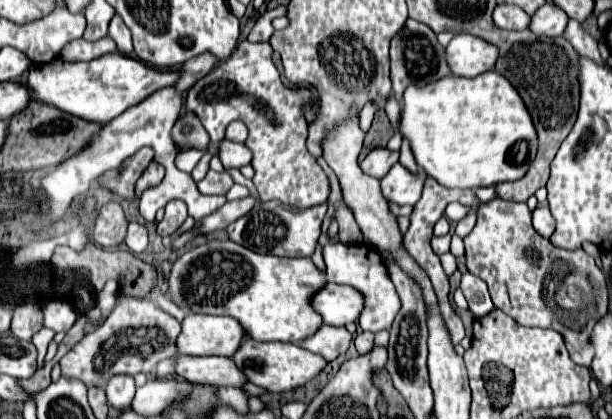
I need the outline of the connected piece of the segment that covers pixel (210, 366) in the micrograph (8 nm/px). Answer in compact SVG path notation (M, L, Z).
M181 355L177 359L177 375L191 383L219 385L219 387L243 387L247 383L245 373L237 369L231 357L191 357Z

